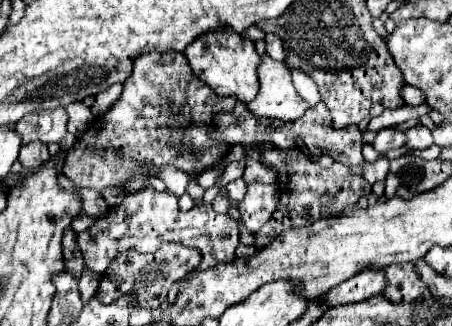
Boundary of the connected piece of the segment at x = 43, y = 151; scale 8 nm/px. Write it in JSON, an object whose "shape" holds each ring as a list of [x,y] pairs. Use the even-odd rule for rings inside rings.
{"shape":[[[44,142],[22,144],[20,156],[18,156],[18,162],[22,164],[22,172],[32,172],[48,160],[50,160],[50,152],[48,152],[48,146]]]}

